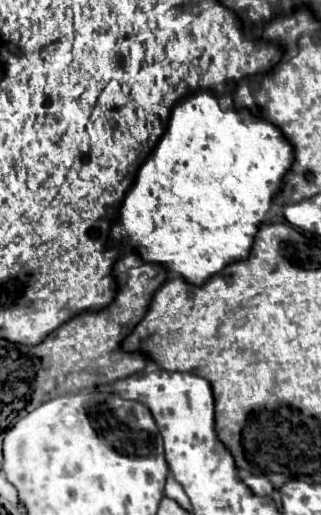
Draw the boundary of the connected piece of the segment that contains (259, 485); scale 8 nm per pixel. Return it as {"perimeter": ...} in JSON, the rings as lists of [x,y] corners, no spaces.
{"perimeter":[[[245,476],[245,478],[241,478],[241,482],[245,482],[249,486],[249,490],[253,490],[253,494],[257,494],[257,496],[267,496],[275,490],[273,484],[265,476]]]}

